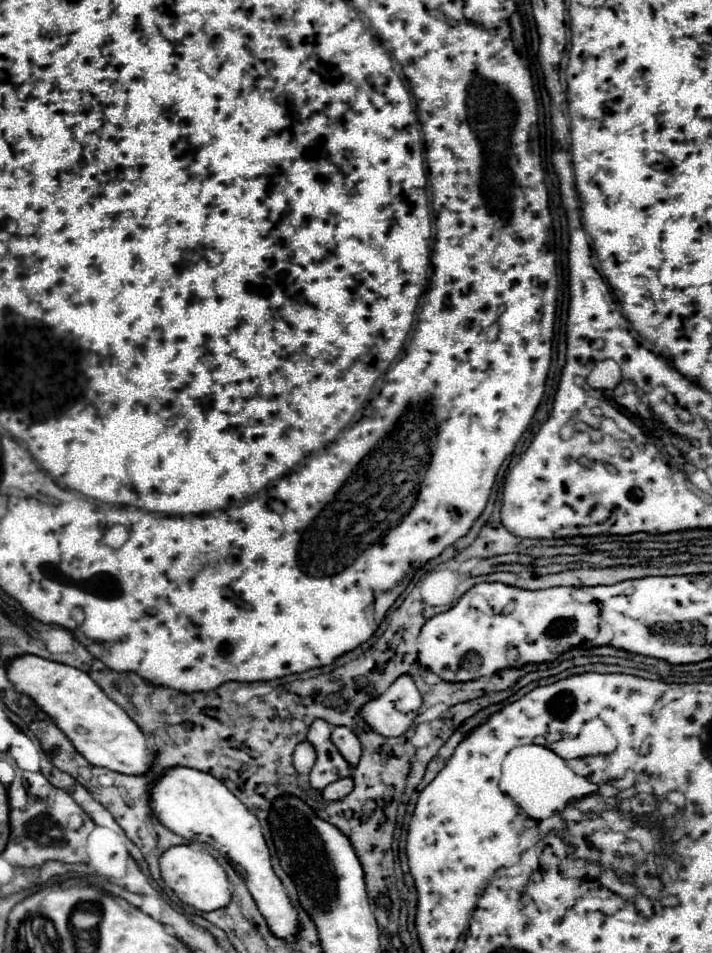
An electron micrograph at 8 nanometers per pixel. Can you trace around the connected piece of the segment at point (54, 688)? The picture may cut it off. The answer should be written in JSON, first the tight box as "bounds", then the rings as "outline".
{"bounds":[8,654,156,776],"outline":[[[28,654],[16,658],[16,662],[8,666],[8,678],[12,678],[16,690],[28,694],[60,726],[60,730],[64,730],[76,750],[92,766],[128,776],[146,774],[154,766],[156,752],[150,748],[148,736],[86,672]]]}

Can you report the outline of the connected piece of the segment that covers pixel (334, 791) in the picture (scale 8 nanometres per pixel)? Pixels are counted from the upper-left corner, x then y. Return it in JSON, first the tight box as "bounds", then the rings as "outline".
{"bounds":[322,778,352,800],"outline":[[[344,778],[344,780],[332,782],[332,784],[328,784],[328,786],[322,790],[324,798],[328,798],[328,800],[340,800],[340,798],[348,796],[350,792],[352,792],[352,778]]]}

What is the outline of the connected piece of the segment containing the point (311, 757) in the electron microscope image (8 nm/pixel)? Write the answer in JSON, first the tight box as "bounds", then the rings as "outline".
{"bounds":[294,742,316,774],"outline":[[[302,742],[294,750],[294,766],[300,774],[308,774],[316,762],[316,750],[312,748],[310,742]]]}

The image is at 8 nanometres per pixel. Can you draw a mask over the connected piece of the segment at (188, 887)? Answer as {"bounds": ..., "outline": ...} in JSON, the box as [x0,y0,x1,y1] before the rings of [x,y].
{"bounds":[160,846,232,912],"outline":[[[174,846],[160,858],[160,870],[162,878],[168,888],[174,890],[174,894],[188,906],[194,906],[200,912],[214,912],[220,908],[226,908],[230,904],[232,892],[228,876],[224,874],[222,866],[208,854],[200,850],[192,850],[190,846]]]}

